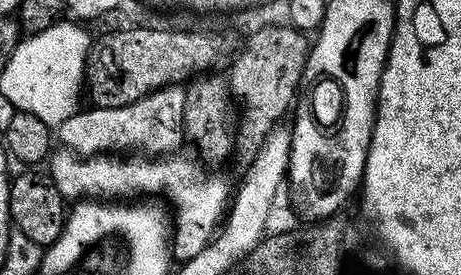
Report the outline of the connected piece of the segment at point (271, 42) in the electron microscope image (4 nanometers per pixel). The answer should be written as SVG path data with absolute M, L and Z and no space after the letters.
M287 23L263 25L252 31L248 41L246 38L242 42L241 50L230 62L229 84L232 94L236 98L243 97L243 118L239 121L239 134L233 137L233 145L239 148L244 159L250 159L259 152L267 134L276 128L278 121L275 120L286 109L288 112L292 108L301 89L308 52L309 37L306 32L300 32Z

